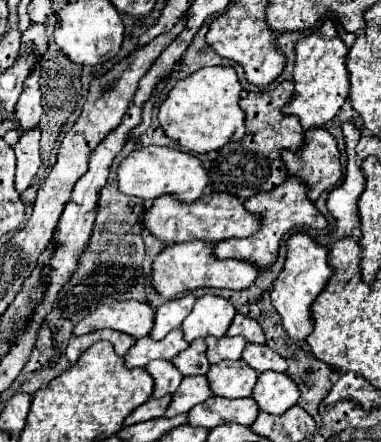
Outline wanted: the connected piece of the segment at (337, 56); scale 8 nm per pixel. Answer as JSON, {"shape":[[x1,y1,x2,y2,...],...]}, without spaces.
{"shape":[[325,20,321,28,313,30,311,34,295,42,295,54,297,54,293,68,295,94,291,96,289,104,285,104,283,114,297,116,303,130,311,130,315,126,323,126,325,122,329,122,349,96,349,88,351,88,349,72,345,70,347,46,339,38,335,24,331,20]]}

